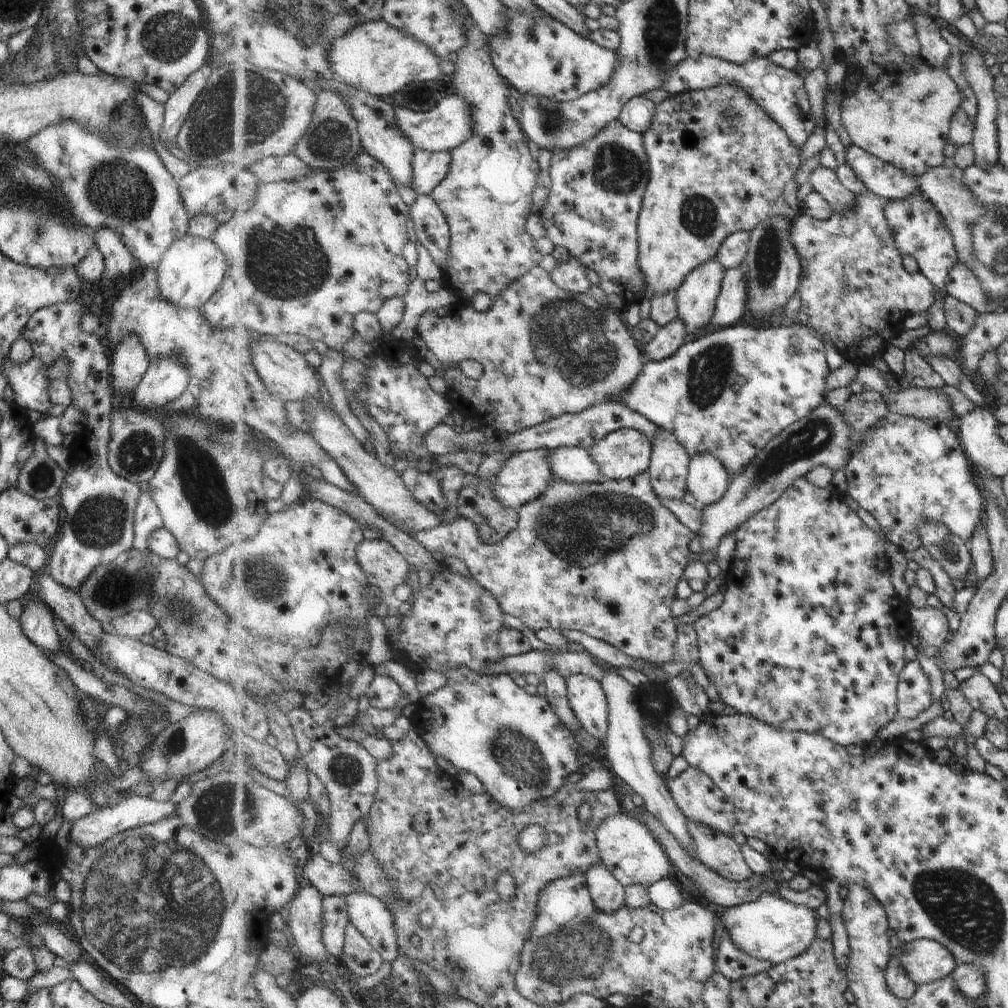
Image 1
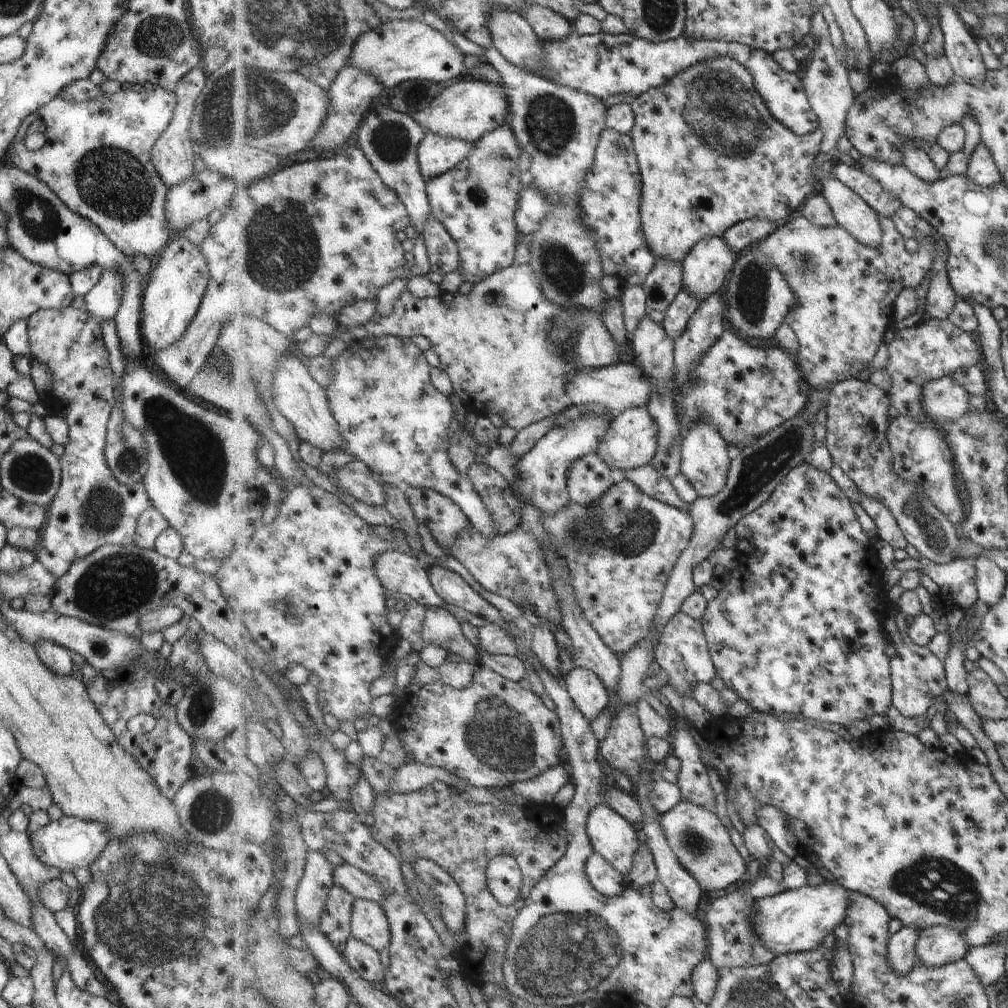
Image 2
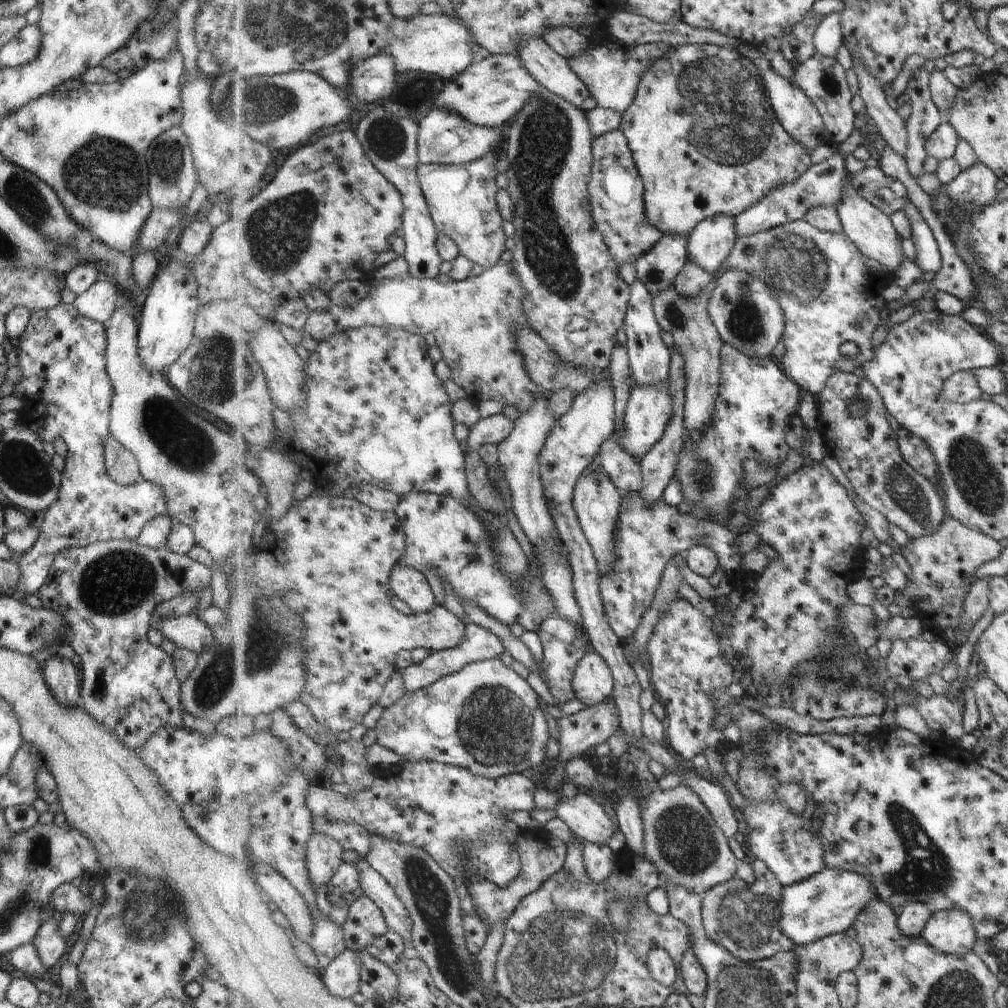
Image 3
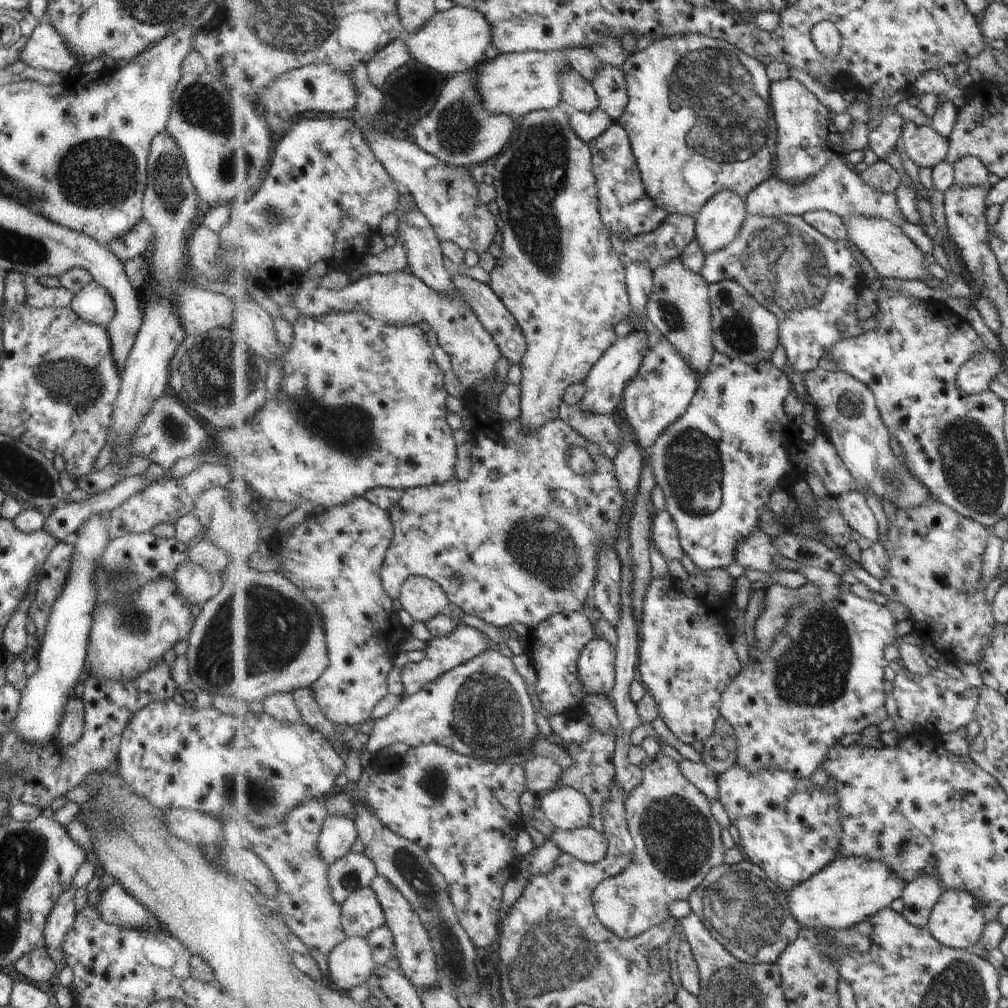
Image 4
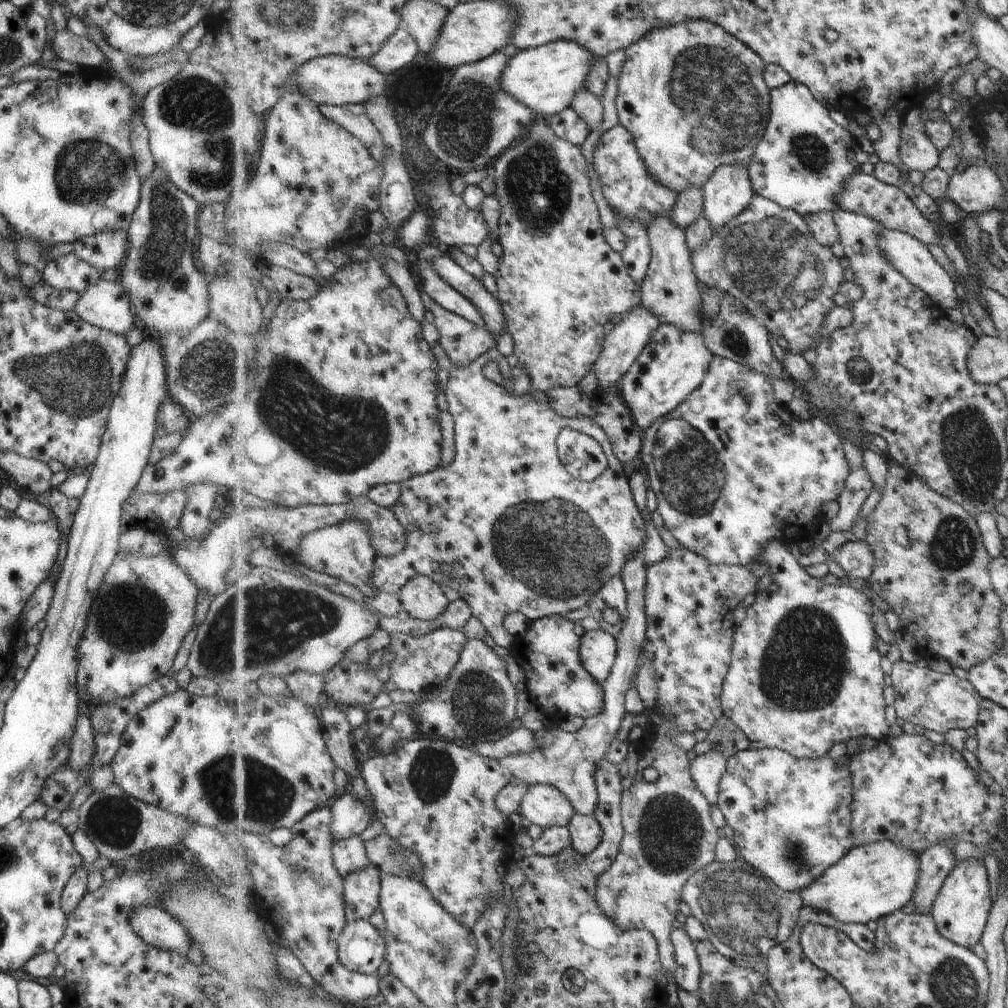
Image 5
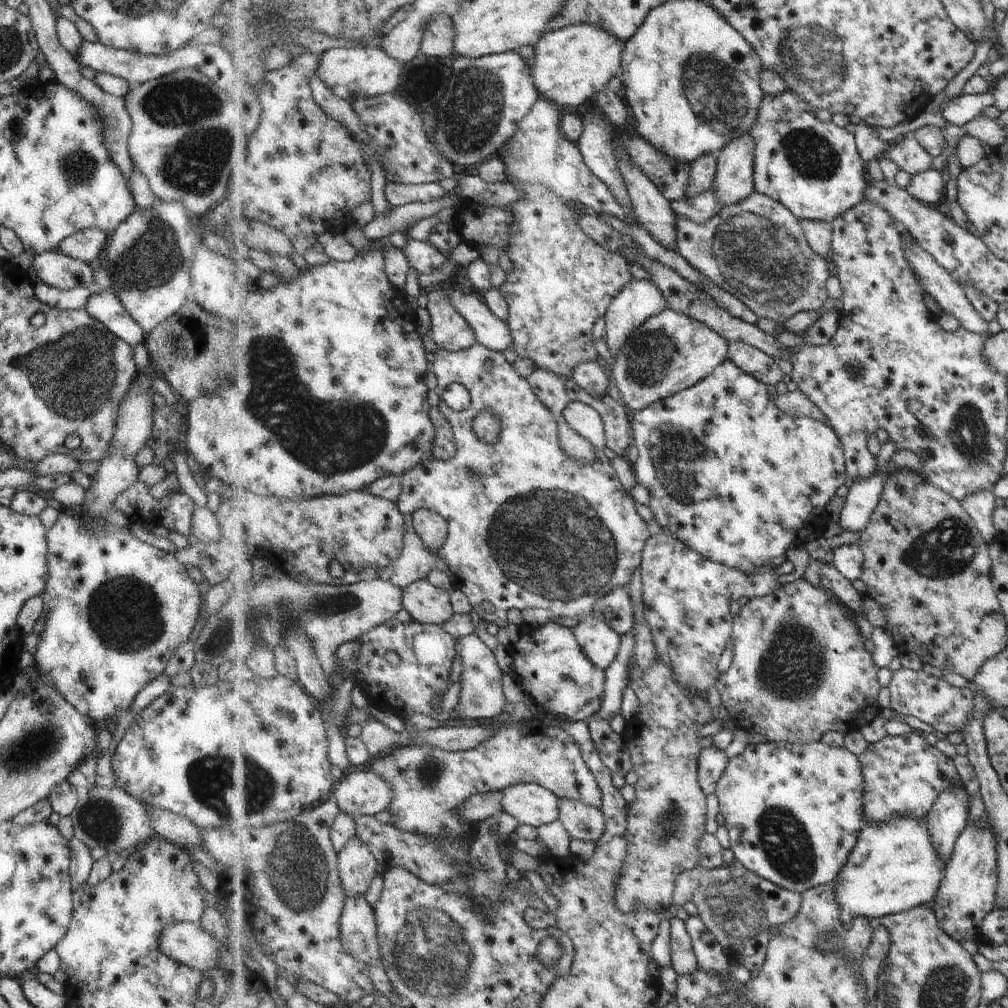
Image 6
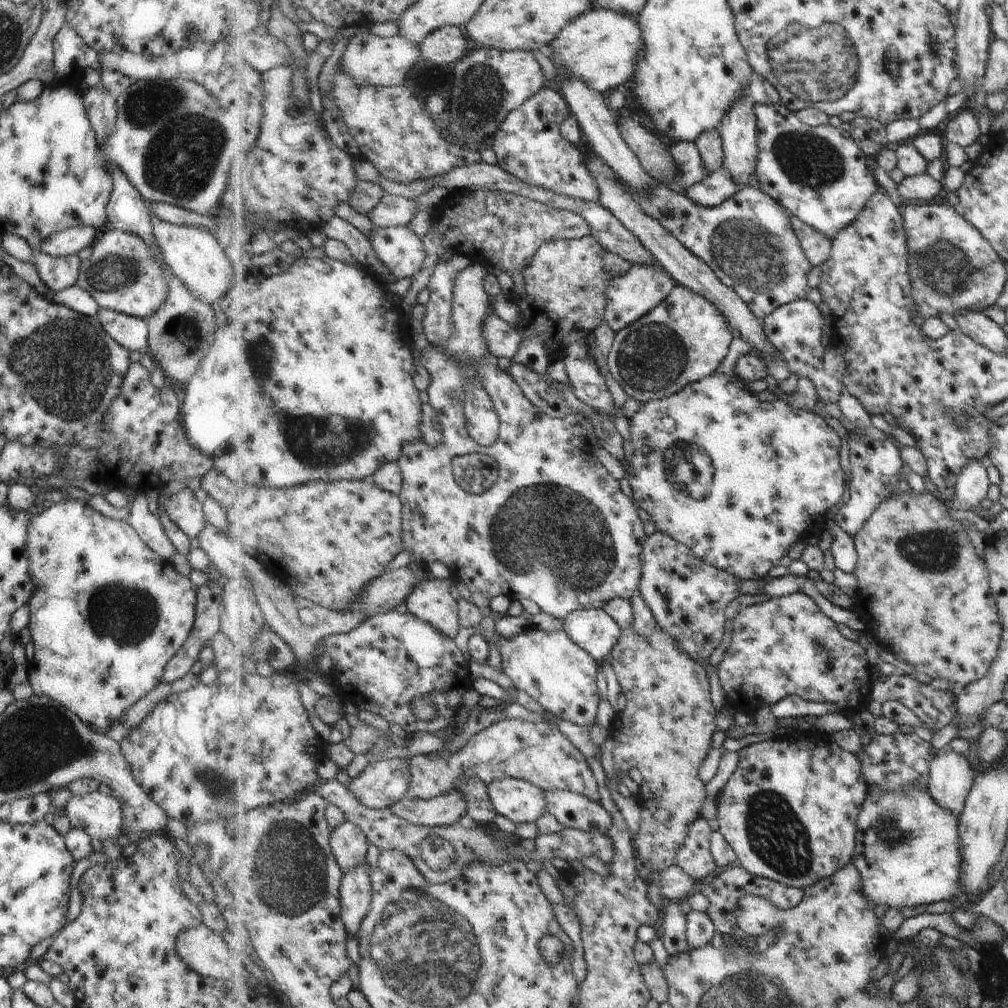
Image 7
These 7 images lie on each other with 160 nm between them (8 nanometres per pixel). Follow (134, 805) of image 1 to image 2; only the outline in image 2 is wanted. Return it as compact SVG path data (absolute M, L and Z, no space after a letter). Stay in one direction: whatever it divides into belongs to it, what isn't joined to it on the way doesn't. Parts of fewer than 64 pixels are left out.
M69 816L47 822L45 826L29 834L29 846L33 850L33 856L41 864L57 868L59 872L69 873L78 868L88 868L101 854L108 841L105 826L101 826L101 822L89 822Z

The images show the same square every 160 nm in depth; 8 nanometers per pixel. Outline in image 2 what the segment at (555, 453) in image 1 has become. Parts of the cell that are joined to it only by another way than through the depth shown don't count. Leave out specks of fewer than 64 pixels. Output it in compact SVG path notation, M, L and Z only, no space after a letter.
M591 453L573 462L568 472L569 494L572 502L588 505L604 498L614 484L625 478L623 472L611 470L597 453Z

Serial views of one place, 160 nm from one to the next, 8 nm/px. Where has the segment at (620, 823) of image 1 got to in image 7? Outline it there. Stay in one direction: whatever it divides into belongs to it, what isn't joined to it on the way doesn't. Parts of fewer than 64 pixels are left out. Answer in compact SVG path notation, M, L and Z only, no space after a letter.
M511 777L488 784L495 810L516 824L536 823L548 810L545 791L533 783Z

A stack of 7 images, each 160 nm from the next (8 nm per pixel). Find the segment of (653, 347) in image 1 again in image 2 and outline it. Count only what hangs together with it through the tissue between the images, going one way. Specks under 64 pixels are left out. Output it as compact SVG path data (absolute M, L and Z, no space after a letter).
M683 289L677 295L676 301L666 312L665 320L660 324L673 341L683 336L700 304L701 301L691 291Z

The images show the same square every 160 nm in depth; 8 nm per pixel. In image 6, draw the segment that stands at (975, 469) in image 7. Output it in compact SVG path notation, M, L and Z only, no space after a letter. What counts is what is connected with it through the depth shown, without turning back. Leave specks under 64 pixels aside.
M981 490L981 492L969 494L968 498L961 500L965 511L973 518L977 529L988 544L993 544L999 534L993 524L993 512L997 509L995 499L996 496L991 490Z

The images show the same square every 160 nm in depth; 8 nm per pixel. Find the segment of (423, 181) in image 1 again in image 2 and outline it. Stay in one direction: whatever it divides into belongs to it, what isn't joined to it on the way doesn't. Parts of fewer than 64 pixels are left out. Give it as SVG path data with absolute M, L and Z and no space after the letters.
M427 135L418 148L418 159L423 178L428 183L469 157L475 143L461 139L448 139L443 135Z

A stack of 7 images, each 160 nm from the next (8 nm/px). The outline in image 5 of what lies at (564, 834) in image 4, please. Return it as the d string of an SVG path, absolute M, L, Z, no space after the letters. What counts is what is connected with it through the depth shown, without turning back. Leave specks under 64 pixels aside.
M577 813L568 826L572 847L581 854L590 855L604 841L604 830L594 816Z

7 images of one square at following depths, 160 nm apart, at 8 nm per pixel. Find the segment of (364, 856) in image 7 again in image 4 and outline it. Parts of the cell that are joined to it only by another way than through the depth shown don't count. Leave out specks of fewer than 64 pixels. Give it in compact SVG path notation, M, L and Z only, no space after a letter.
M369 888L356 890L343 904L344 931L348 938L368 936L386 924L384 907L375 891Z

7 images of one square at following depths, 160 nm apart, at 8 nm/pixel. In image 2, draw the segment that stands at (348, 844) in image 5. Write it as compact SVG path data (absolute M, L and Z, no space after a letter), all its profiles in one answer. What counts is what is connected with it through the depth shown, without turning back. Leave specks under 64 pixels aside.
M333 886L321 914L320 930L335 946L347 943L352 936L352 909L355 902L355 896L343 886Z

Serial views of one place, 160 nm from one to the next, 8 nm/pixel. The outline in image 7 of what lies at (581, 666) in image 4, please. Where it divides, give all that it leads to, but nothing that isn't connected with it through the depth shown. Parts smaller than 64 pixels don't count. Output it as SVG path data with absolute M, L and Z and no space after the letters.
M604 608L575 611L563 621L563 630L599 664L609 660L622 635L622 628Z

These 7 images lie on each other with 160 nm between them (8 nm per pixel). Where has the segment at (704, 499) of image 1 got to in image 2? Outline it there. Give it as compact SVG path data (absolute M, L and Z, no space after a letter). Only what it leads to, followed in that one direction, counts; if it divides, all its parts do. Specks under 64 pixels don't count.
M696 423L683 434L682 442L682 474L694 487L698 497L709 498L719 494L728 481L730 466L732 465L732 450L725 439L712 423Z

